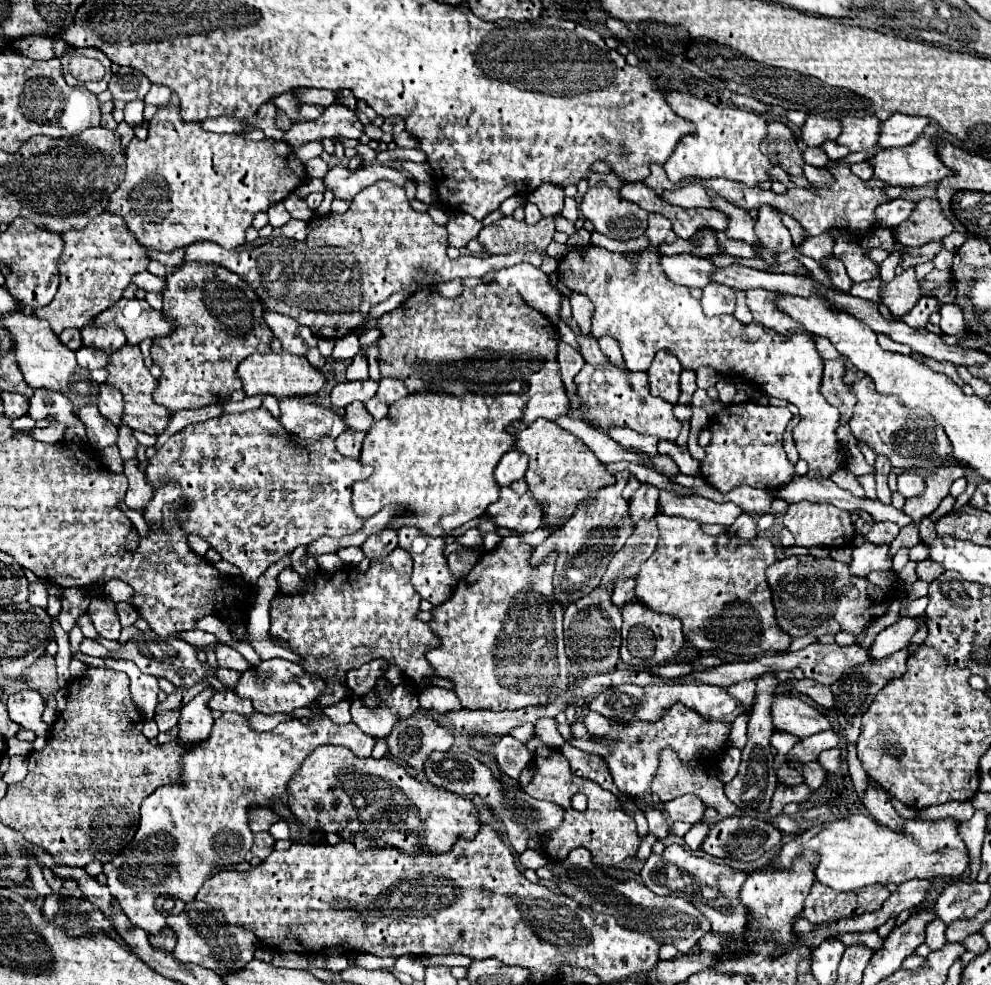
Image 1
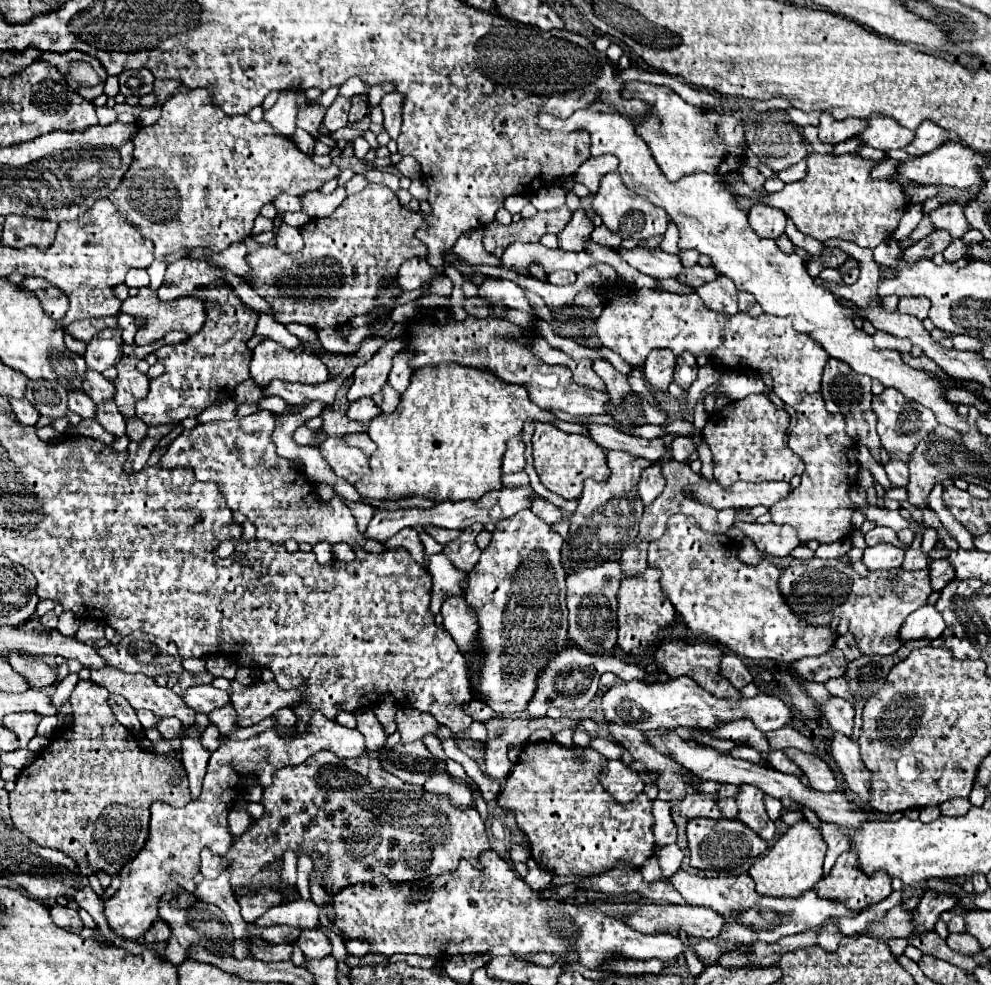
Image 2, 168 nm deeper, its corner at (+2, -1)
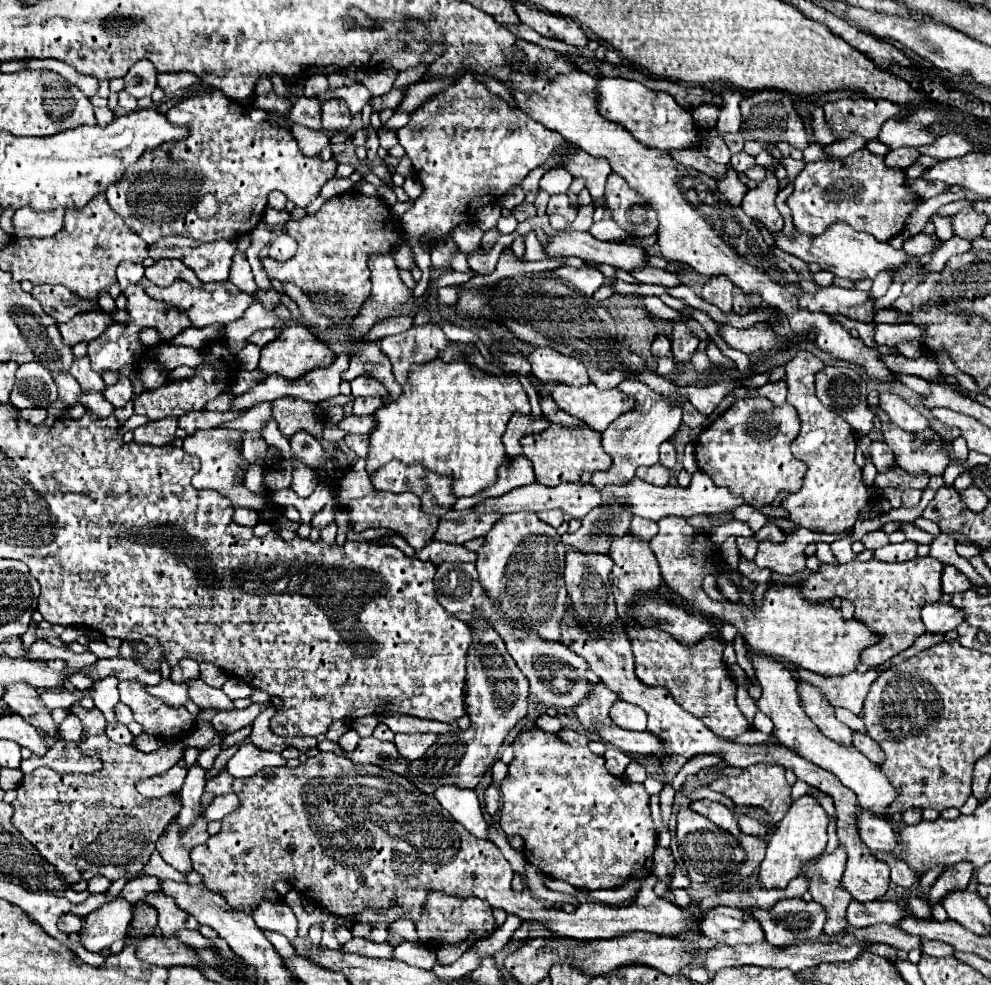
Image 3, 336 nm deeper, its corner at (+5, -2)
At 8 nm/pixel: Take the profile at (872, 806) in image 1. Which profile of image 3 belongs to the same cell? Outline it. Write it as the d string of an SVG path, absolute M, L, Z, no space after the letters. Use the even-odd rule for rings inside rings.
M801 681L799 683L799 697L801 697L801 705L803 705L807 717L811 717L811 721L819 727L819 731L825 737L833 739L835 743L839 743L843 747L851 745L851 729L835 719L833 707L813 685Z

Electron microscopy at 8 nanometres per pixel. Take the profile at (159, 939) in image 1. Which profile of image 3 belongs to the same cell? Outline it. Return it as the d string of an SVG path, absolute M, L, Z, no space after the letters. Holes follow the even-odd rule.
M135 903L135 915L131 921L131 929L139 933L149 933L157 927L157 911L147 903Z

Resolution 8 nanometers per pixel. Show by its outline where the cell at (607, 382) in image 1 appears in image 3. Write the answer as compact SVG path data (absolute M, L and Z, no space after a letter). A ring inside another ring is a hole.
M535 347L529 353L527 361L531 363L533 373L539 377L541 383L559 381L559 383L567 383L575 387L591 383L587 369L581 361L577 361L575 357L561 355L559 351L551 347Z

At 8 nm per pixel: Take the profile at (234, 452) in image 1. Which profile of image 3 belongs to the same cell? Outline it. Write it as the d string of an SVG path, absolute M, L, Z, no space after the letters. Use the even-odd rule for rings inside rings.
M217 427L211 431L197 431L193 435L187 435L183 441L183 451L199 457L201 461L201 469L195 477L197 481L193 481L193 485L197 489L219 491L223 497L227 497L233 503L233 507L247 507L257 513L267 513L269 509L273 509L273 513L279 513L279 509L273 507L273 493L269 489L255 493L255 491L249 491L247 485L243 483L245 473L249 469L249 461L243 457L241 445L243 445L243 431L237 431L237 429Z

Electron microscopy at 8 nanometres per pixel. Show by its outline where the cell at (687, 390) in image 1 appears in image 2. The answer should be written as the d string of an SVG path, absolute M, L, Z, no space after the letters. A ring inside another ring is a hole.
M680 354L676 358L676 370L674 370L674 382L682 388L688 390L692 386L692 382L696 380L696 372L698 372L698 364L694 354Z

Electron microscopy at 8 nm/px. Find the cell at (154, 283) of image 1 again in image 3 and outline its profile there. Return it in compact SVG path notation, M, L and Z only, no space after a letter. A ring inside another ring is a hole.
M121 263L119 271L117 271L117 283L123 289L127 289L129 285L137 285L143 281L145 275L145 267L137 265L137 263Z

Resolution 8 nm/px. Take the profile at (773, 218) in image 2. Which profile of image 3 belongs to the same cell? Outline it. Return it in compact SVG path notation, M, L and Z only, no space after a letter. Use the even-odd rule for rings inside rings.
M767 173L767 179L757 187L749 189L741 201L743 211L759 221L769 233L777 233L783 229L783 217L775 207L775 195L779 191L779 183L773 173Z

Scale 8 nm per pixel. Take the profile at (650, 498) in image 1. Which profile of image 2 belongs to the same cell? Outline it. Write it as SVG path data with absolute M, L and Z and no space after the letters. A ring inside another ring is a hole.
M650 464L648 468L642 470L638 492L640 492L640 498L642 498L644 506L652 504L662 494L664 484L666 484L666 480L662 476L662 466L660 464Z

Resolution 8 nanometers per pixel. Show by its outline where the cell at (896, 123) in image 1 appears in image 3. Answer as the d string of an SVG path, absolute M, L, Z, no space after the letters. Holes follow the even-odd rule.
M945 133L939 139L935 139L931 145L919 147L919 153L929 155L933 159L951 159L951 157L957 157L957 155L967 155L973 149L975 149L973 143L965 135Z

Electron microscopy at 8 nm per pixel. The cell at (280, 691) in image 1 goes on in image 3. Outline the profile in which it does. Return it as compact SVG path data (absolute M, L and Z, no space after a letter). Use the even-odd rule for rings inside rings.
M251 703L245 709L233 709L233 711L219 711L213 719L211 725L217 731L225 731L225 733L233 733L237 729L243 729L247 725L251 725L255 721L255 717L265 711L269 707L269 703Z

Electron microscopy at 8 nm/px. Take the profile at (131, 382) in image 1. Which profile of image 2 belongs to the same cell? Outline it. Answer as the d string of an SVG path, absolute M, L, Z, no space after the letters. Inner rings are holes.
M170 332L170 334L166 334L166 338L160 338L160 342L157 343L145 346L124 344L124 354L116 366L118 378L114 380L114 386L116 386L114 402L118 404L118 410L122 412L124 418L132 418L136 400L140 400L148 394L148 376L140 374L136 370L136 364L144 359L148 353L154 353L166 344L184 342L188 338L190 338L190 334L186 334L186 332Z

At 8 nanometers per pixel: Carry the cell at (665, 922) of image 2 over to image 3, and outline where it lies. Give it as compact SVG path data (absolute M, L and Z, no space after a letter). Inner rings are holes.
M715 907L707 911L701 917L699 931L709 939L727 945L759 943L765 939L759 923L749 913L733 907Z

